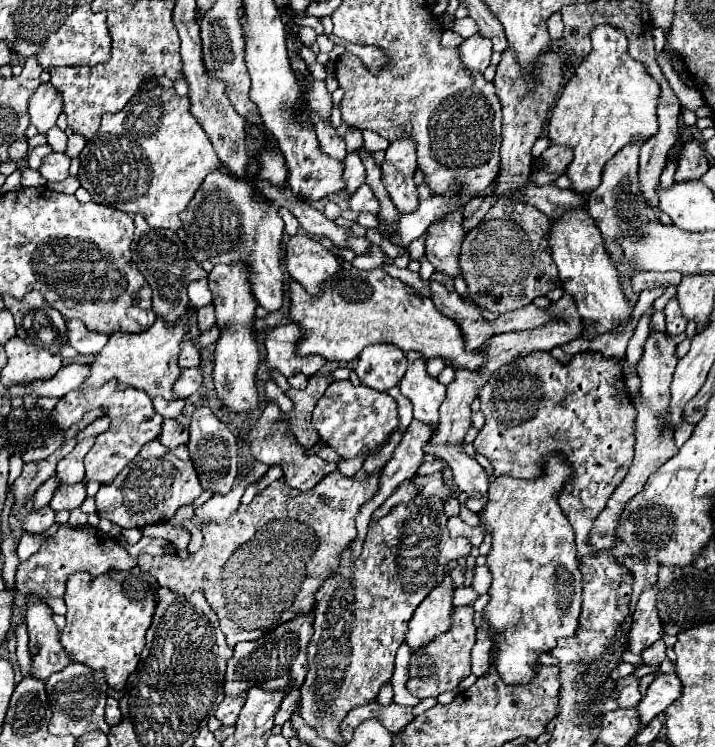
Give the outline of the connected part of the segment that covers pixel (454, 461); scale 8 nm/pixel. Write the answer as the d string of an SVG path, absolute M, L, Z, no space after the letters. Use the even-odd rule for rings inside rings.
M428 443L424 449L426 449L426 453L444 459L450 465L460 491L464 491L468 497L476 497L476 499L486 497L488 487L490 487L488 475L474 457L468 457L464 453L462 447L456 447L456 445L436 445L436 447L432 447Z

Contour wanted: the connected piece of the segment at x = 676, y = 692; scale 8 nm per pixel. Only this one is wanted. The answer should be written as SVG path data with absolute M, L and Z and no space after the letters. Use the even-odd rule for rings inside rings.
M676 673L670 675L658 675L650 687L646 689L646 695L638 703L638 719L640 719L640 731L650 723L652 717L666 711L666 705L674 701L674 697L680 697L682 685Z

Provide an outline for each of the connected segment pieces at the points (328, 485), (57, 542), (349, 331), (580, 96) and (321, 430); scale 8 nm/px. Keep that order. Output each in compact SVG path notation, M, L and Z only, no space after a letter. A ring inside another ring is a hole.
M336 469L310 491L294 489L286 485L286 481L280 477L264 491L260 491L250 505L240 505L238 513L234 513L230 521L206 525L206 529L202 529L204 535L202 547L188 559L180 559L178 555L176 557L140 555L138 567L144 573L154 575L162 587L168 587L174 593L180 595L188 595L194 591L204 593L212 611L220 619L220 629L226 635L228 647L234 647L238 641L254 641L262 637L266 631L274 629L276 625L294 619L298 613L306 613L306 609L312 609L314 593L322 587L326 575L330 577L330 573L334 573L342 551L356 537L354 517L358 513L358 507L366 499L370 499L376 491L378 491L378 471L368 475L368 479L364 481L358 481L354 477L344 477ZM248 541L250 541L250 555L238 555L236 551Z
M60 525L58 533L50 537L38 553L34 553L28 561L18 565L16 573L16 587L26 593L38 593L40 597L64 597L66 593L66 581L72 573L90 573L90 575L102 575L110 569L132 569L136 565L136 559L126 553L124 547L118 545L112 537L106 533L84 525L84 527L68 527Z
M380 267L372 271L340 269L330 281L324 283L320 297L314 297L302 289L296 281L290 281L290 313L288 321L302 327L304 337L298 345L300 355L318 353L328 361L354 361L364 347L376 343L392 343L404 353L422 353L424 361L440 357L454 369L482 369L486 365L486 349L466 351L466 341L460 325L438 313L430 297L424 297L414 287L390 277Z
M598 25L590 37L592 53L582 59L562 89L548 123L550 143L566 145L574 153L566 175L572 181L572 191L580 195L588 195L600 185L602 169L622 147L630 141L650 139L658 131L656 103L660 87L644 65L628 55L626 35L616 27Z
M350 379L332 381L314 407L312 425L318 431L320 441L330 445L342 459L354 459L374 453L390 439L400 425L396 407L396 401L388 393L380 393L366 385L352 385Z

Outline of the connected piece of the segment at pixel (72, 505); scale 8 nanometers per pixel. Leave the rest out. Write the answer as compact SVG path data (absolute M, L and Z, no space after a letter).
M86 483L70 485L70 487L60 487L56 489L50 507L66 507L68 511L80 507L80 503L86 499Z

